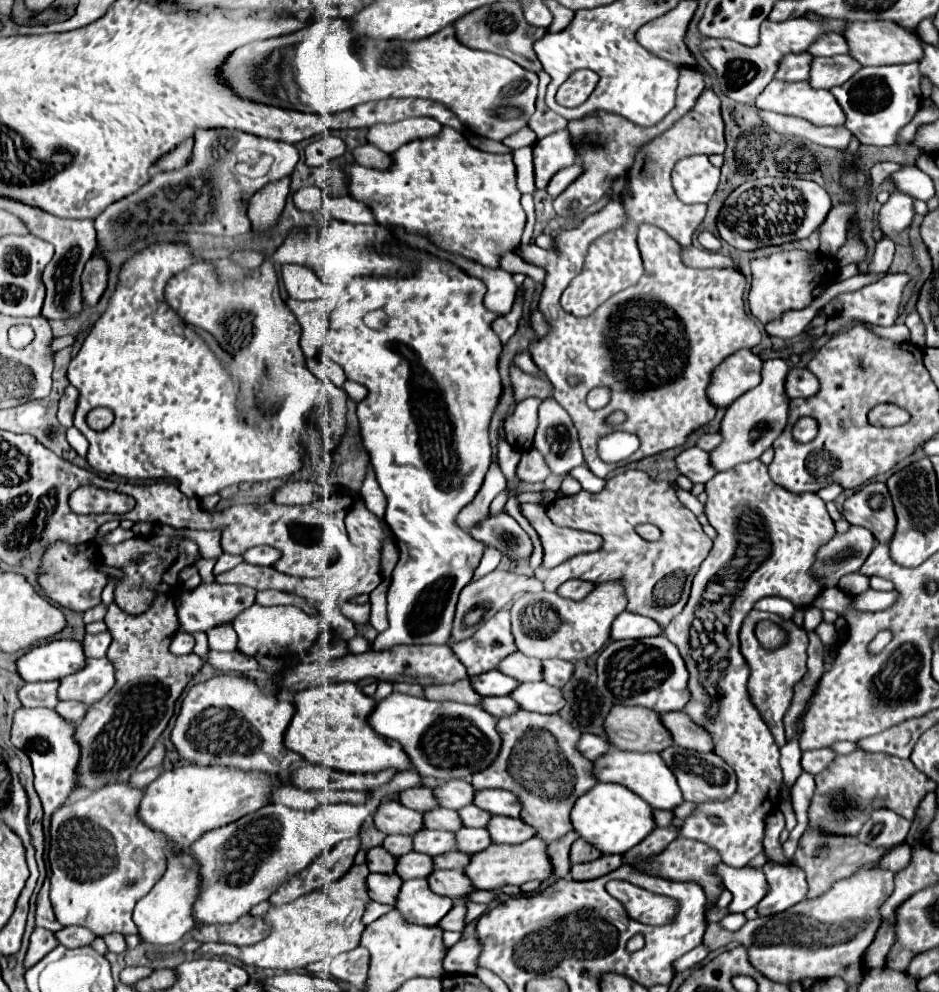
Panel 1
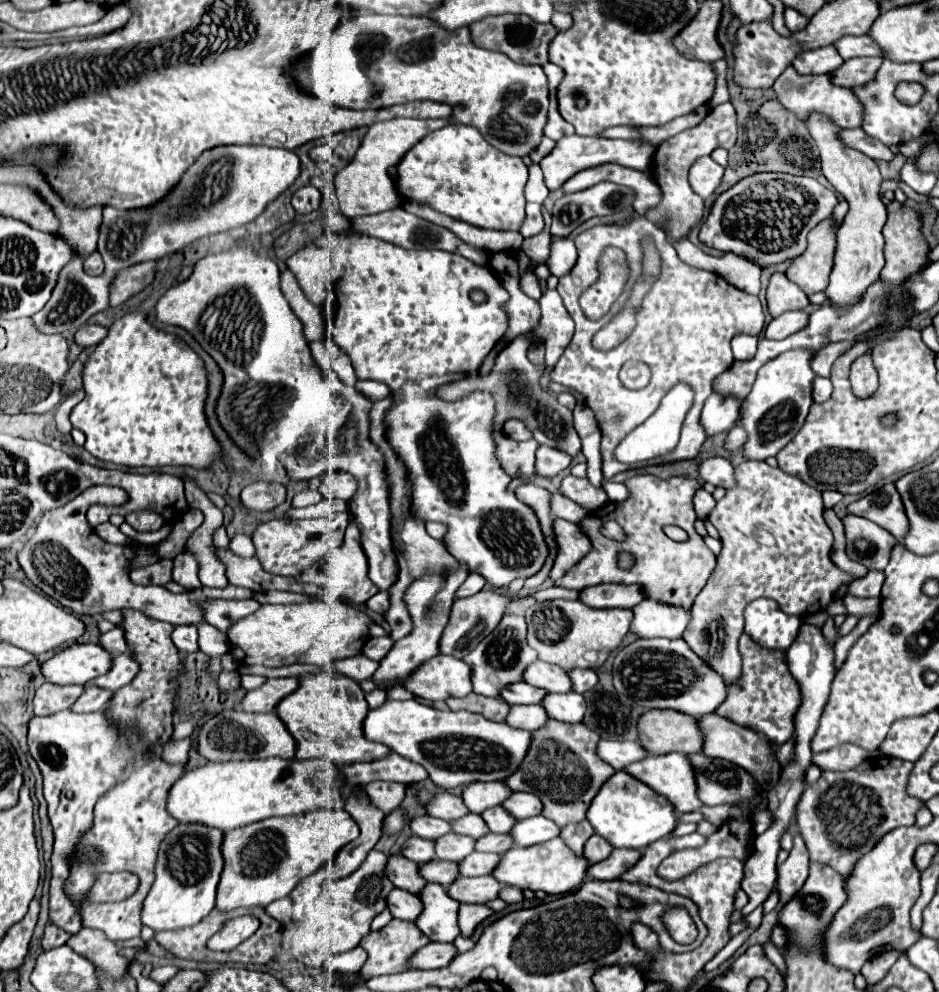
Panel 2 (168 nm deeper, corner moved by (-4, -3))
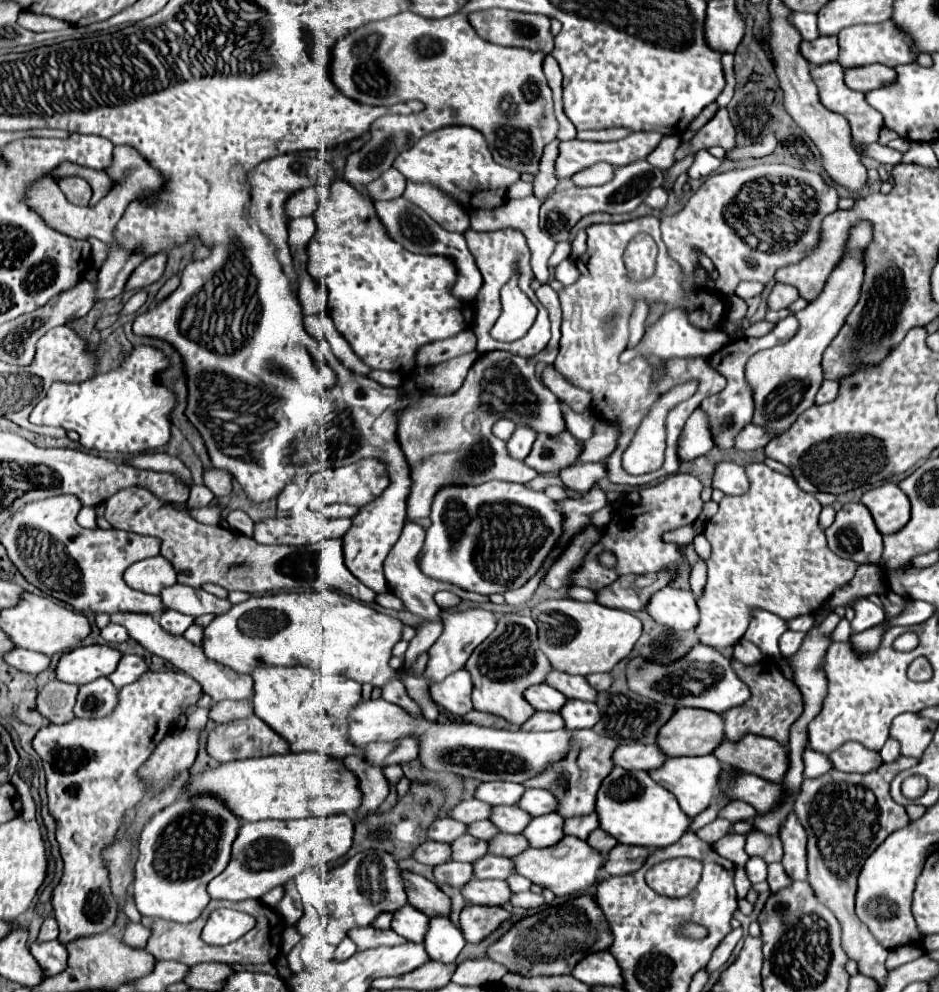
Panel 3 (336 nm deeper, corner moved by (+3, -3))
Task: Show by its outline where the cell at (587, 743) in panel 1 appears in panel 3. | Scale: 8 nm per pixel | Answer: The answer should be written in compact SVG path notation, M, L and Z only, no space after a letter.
M633 743L633 745L621 745L617 753L613 755L615 765L623 769L643 769L643 771L653 771L659 769L667 755L657 747L657 745L643 745L643 743Z

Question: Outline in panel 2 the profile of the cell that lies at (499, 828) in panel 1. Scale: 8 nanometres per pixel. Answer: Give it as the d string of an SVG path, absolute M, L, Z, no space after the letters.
M542 815L516 821L516 825L510 829L510 837L514 839L518 847L530 847L530 845L544 843L548 839L558 837L558 833L560 829L554 825L554 821L548 821Z

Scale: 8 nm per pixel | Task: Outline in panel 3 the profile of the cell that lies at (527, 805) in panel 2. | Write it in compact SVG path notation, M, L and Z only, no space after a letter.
M527 789L525 797L519 801L519 805L527 813L533 813L533 817L539 817L539 815L547 815L547 813L557 811L559 801L547 789Z

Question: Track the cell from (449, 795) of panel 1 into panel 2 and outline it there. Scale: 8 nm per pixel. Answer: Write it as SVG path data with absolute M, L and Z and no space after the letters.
M500 781L470 783L462 791L462 801L470 813L482 813L484 809L500 805L504 799L508 799L510 793L512 791L506 785L500 785Z

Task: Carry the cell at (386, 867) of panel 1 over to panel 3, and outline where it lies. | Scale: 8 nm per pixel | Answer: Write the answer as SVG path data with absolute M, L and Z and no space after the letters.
M403 873L403 879L409 905L427 917L447 917L451 913L451 899L433 881L415 873Z

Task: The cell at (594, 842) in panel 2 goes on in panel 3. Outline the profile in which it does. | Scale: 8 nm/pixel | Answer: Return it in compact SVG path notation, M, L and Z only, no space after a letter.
M595 829L593 833L589 833L587 841L589 841L589 845L593 845L593 849L597 849L597 851L601 851L605 855L617 845L617 839L613 835L605 833L603 829Z

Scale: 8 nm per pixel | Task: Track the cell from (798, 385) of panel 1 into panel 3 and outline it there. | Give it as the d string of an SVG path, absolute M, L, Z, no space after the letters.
M823 381L821 389L819 389L819 393L817 393L815 403L817 403L817 405L829 403L829 401L833 401L833 399L837 397L837 393L839 393L839 383L837 383L837 381Z

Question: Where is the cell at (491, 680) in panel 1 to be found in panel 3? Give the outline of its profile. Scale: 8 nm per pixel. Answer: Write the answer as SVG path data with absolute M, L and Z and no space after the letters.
M535 685L533 689L525 691L525 699L537 711L561 711L561 707L567 703L567 697L551 685Z

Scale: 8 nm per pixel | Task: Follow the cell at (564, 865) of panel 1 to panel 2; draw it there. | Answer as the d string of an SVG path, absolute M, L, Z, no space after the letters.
M582 821L582 823L576 823L576 825L566 825L562 831L560 831L560 839L568 845L568 849L572 849L576 855L582 853L584 849L584 843L588 841L588 837L594 835L594 829L588 827L588 821Z

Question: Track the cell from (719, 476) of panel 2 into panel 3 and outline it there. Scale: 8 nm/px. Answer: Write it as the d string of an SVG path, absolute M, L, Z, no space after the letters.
M721 463L715 469L713 487L721 489L725 495L743 495L749 489L749 479L745 475L745 467L735 463Z

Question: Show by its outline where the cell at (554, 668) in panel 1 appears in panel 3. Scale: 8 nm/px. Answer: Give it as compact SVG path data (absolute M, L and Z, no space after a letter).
M595 673L595 675L589 675L589 683L597 691L607 691L613 685L613 675L611 673Z

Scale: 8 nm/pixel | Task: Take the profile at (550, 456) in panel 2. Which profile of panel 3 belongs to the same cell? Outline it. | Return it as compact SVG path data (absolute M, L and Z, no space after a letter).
M567 429L557 437L539 433L531 453L525 457L525 465L535 469L537 473L559 473L561 469L577 463L579 453L581 445Z

